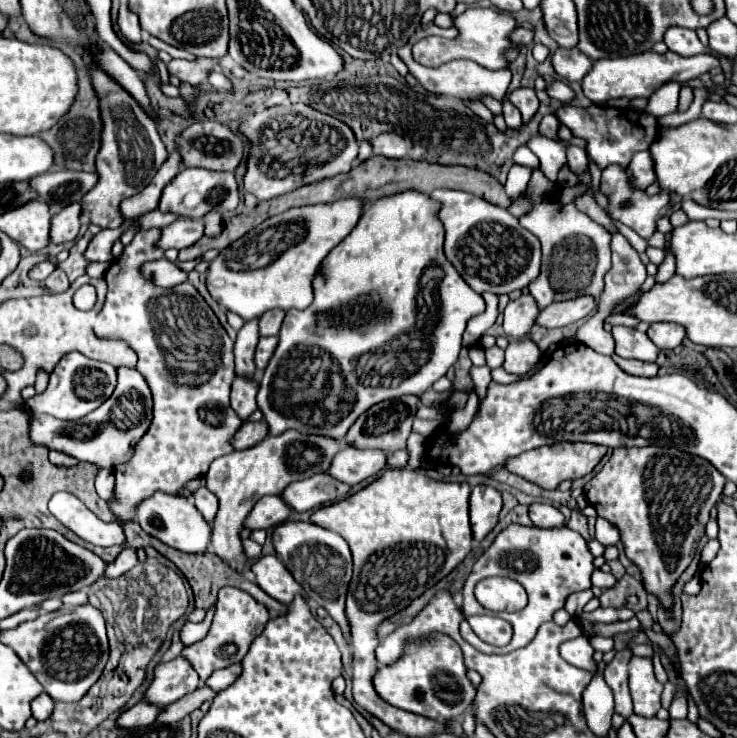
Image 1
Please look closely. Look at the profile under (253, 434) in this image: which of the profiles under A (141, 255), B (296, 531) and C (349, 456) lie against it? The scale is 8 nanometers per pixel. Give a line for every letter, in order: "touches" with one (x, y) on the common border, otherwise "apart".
A: touches (234, 436)
B: apart
C: apart

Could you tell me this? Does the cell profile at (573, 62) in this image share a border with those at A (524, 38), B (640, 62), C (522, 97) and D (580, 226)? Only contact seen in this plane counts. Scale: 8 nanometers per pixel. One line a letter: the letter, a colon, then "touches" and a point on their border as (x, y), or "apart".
A: apart
B: touches (589, 71)
C: apart
D: apart

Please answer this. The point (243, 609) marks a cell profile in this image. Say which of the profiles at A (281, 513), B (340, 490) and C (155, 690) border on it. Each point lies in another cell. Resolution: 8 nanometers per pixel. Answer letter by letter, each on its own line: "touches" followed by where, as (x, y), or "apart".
A: apart
B: apart
C: touches (192, 666)

